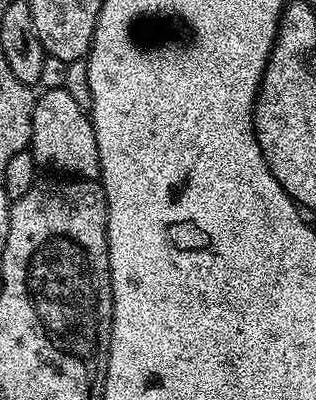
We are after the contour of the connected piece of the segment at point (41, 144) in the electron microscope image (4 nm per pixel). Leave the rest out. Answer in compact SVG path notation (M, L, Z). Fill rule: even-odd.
M44 88L36 96L33 107L33 119L31 120L31 144L29 152L34 155L36 166L43 165L55 175L66 175L71 179L95 179L100 176L99 152L97 151L97 139L91 126L91 119L88 110L77 107L73 95L65 88L48 89Z

